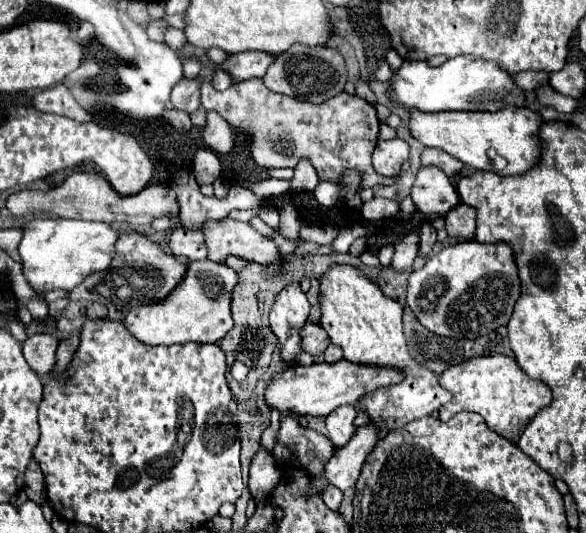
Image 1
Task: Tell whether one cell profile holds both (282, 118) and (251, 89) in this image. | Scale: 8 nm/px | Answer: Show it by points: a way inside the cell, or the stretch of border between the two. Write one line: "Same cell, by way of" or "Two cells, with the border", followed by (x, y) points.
Same cell, by way of (277, 116)

